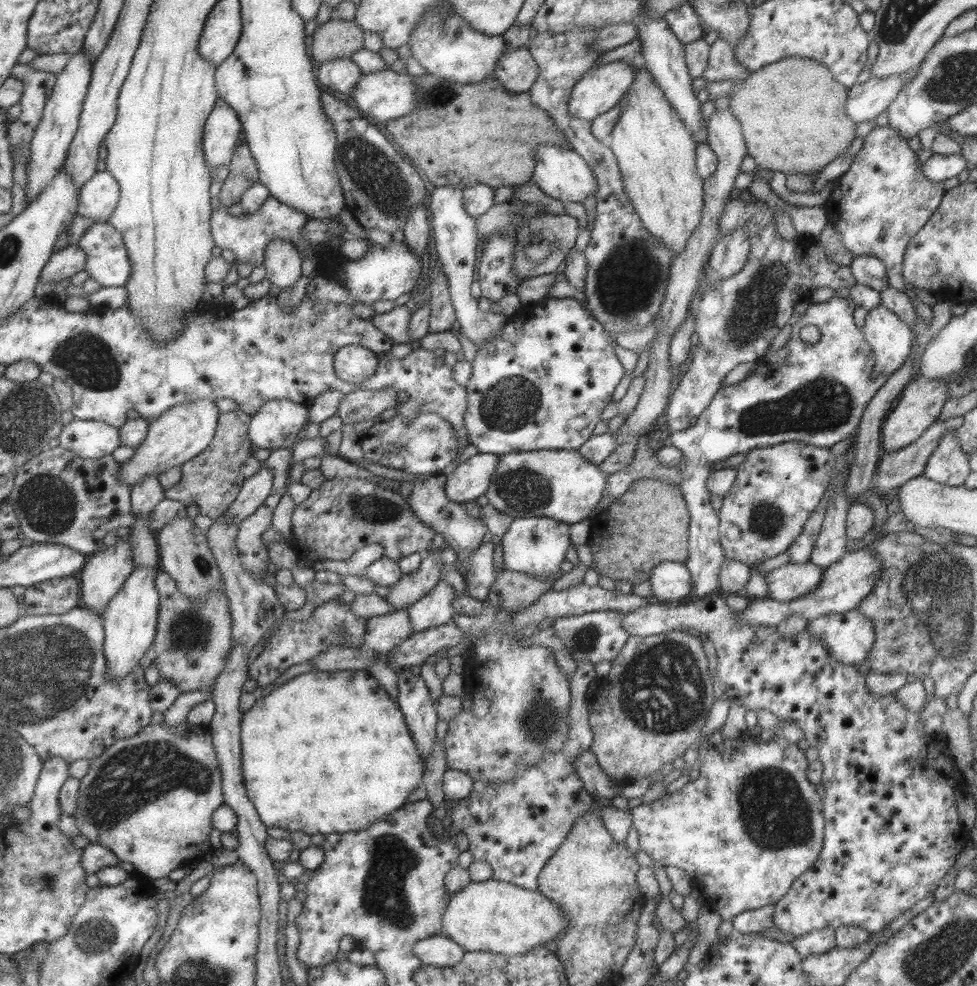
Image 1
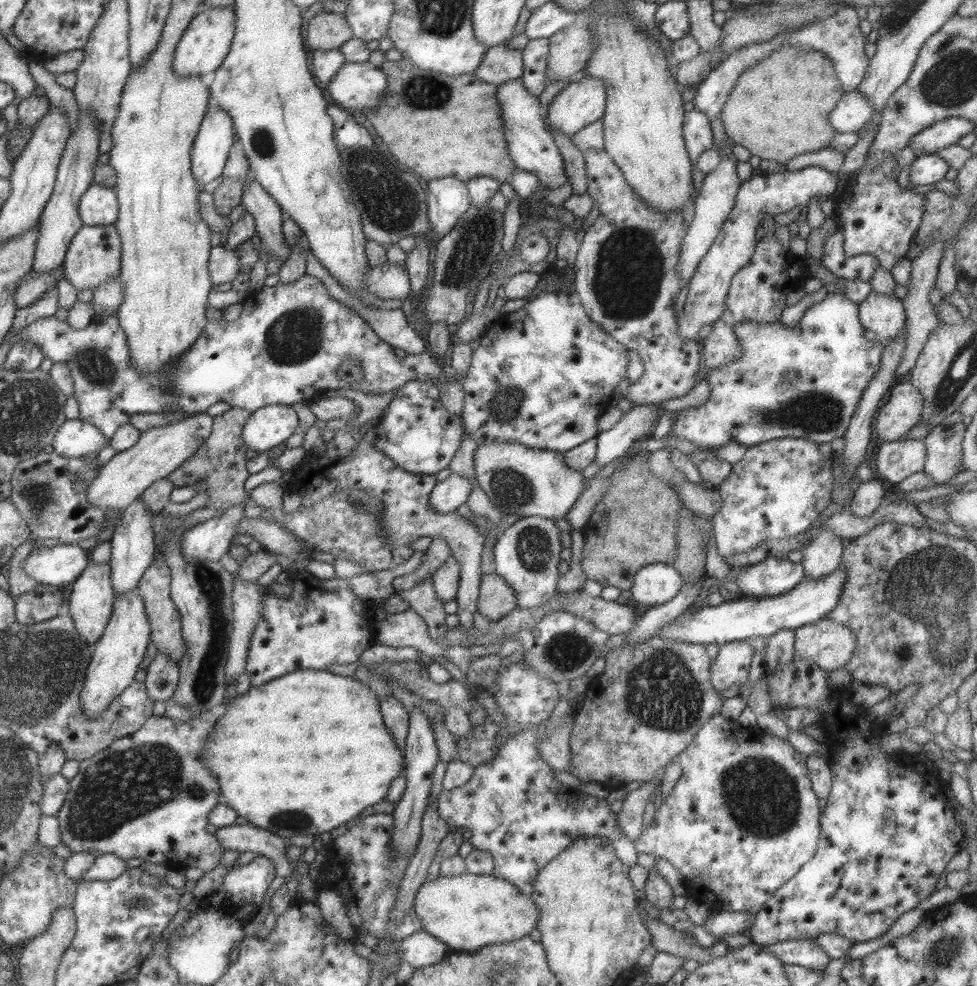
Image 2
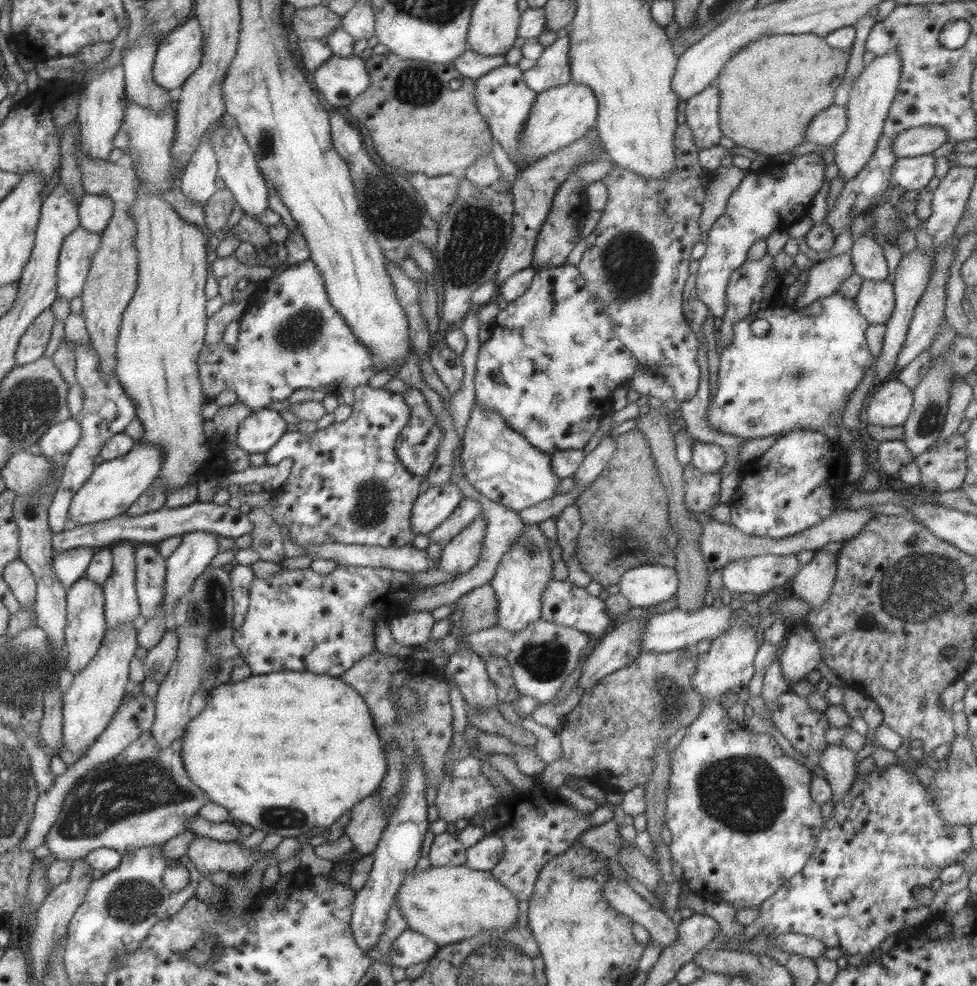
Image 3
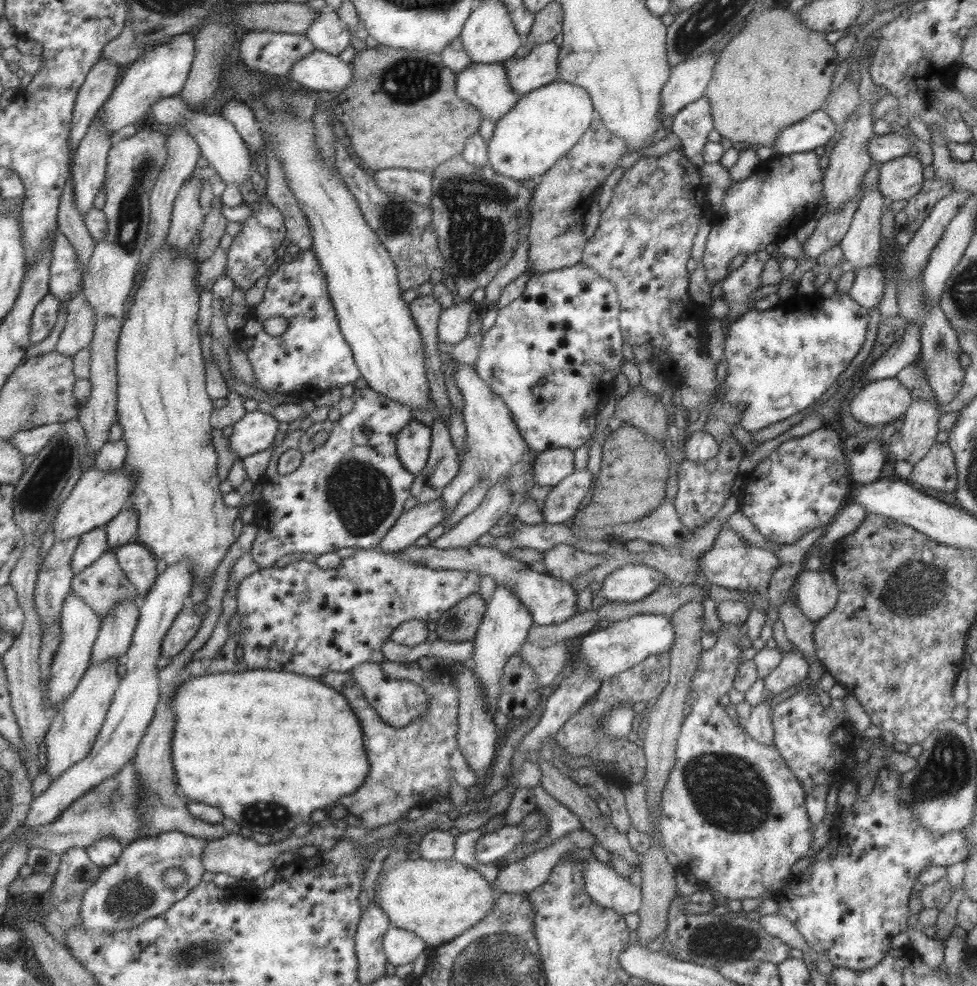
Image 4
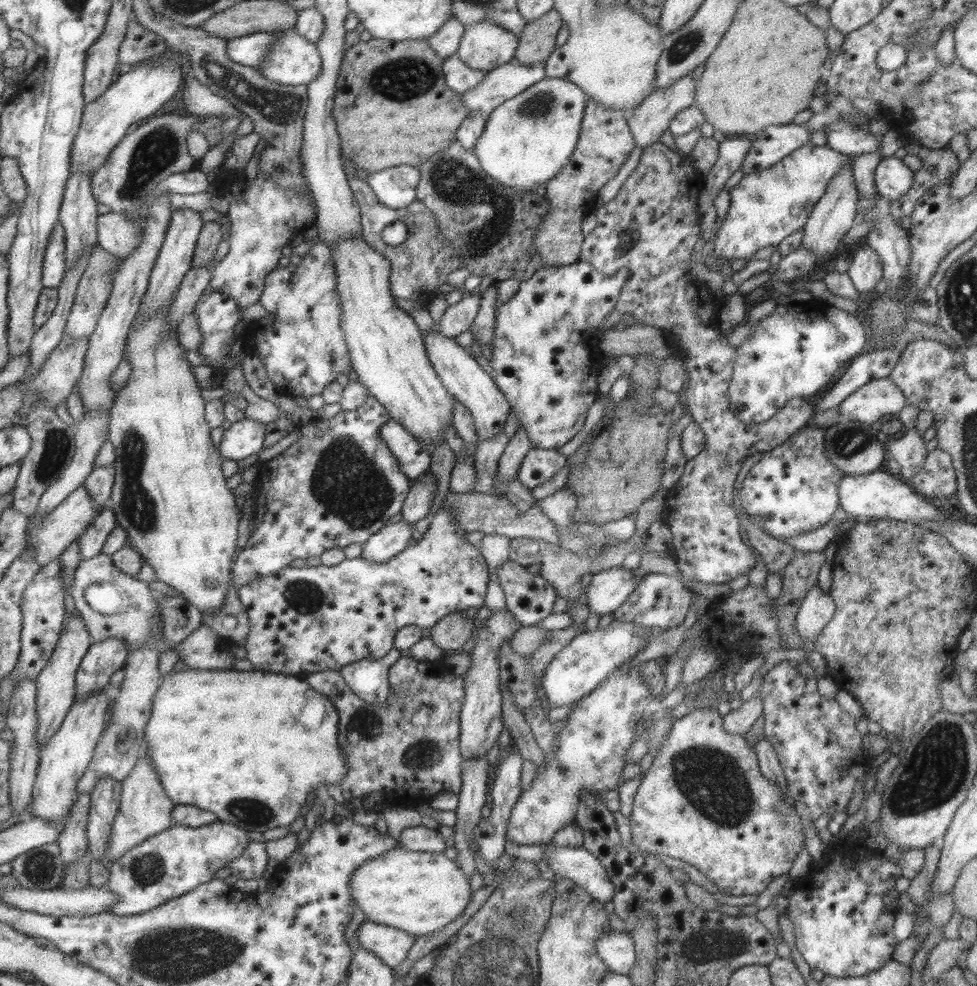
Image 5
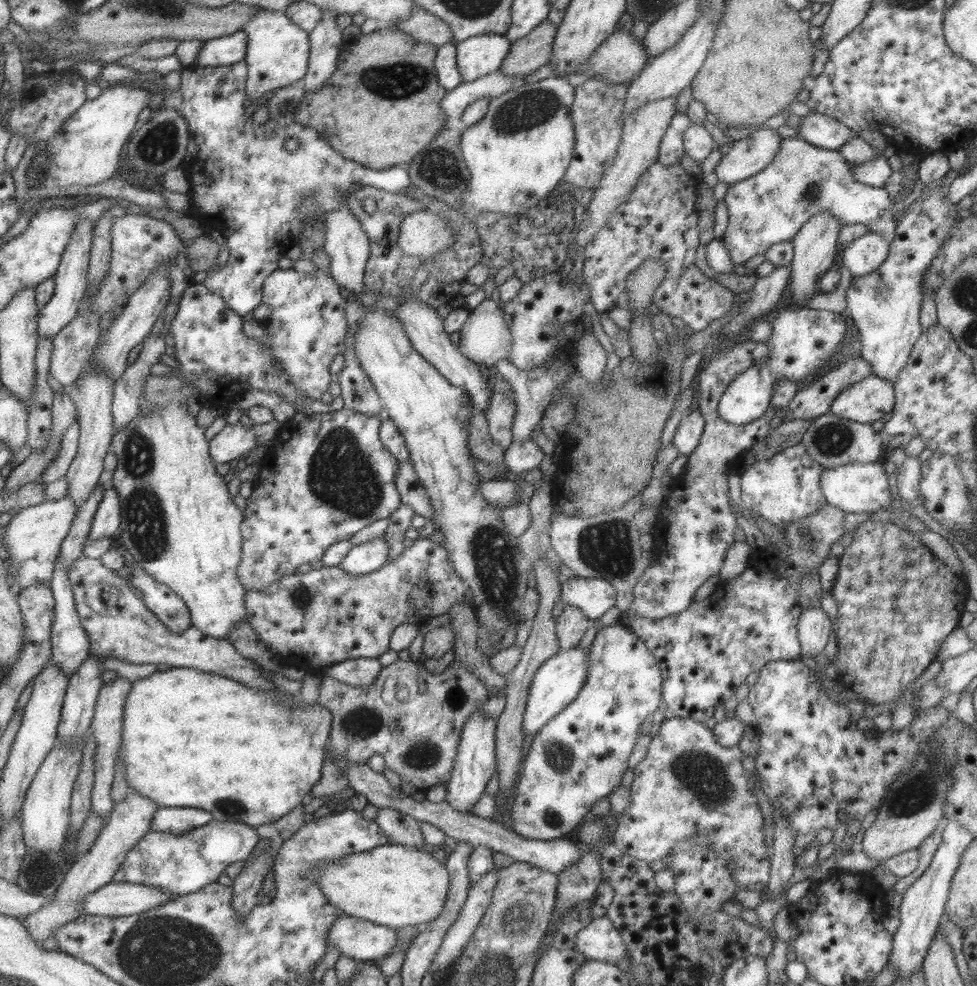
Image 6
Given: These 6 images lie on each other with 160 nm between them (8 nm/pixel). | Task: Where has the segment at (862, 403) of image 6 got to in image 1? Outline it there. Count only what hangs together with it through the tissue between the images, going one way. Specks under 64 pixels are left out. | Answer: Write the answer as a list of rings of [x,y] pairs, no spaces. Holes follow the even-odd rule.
[[[915,376],[901,391],[895,400],[891,410],[886,414],[881,425],[881,446],[885,452],[898,451],[900,448],[910,445],[931,423],[947,400],[946,384],[944,380],[931,380]]]

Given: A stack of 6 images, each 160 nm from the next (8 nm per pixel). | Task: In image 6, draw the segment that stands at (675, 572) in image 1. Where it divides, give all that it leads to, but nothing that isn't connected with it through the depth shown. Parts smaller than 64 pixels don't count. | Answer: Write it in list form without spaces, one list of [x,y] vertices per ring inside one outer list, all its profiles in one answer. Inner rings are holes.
[[[571,578],[560,584],[560,602],[577,608],[583,616],[596,622],[614,606],[617,591],[601,578]]]

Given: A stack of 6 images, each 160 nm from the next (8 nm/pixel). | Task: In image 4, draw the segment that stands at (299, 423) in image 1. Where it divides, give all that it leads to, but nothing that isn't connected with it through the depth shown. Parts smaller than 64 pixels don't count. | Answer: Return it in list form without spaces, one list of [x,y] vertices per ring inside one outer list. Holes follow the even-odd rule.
[[[257,409],[246,412],[232,424],[232,432],[227,440],[228,447],[239,459],[261,452],[271,445],[277,432],[277,423],[269,413]]]

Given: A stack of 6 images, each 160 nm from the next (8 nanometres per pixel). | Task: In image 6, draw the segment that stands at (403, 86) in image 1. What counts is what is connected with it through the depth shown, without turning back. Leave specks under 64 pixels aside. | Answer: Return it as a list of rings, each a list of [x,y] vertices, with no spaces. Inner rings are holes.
[[[259,9],[240,28],[246,38],[244,62],[247,66],[247,79],[245,80],[245,96],[251,103],[269,91],[287,87],[295,82],[301,82],[309,58],[309,32],[293,24],[291,20],[279,11]]]

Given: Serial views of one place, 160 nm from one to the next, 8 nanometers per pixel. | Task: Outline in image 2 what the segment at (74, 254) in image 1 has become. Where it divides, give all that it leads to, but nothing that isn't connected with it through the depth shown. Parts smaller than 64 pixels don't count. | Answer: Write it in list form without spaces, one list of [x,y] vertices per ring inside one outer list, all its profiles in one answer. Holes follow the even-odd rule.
[[[62,264],[51,272],[29,271],[20,278],[19,284],[12,292],[12,301],[17,309],[29,306],[41,296],[44,290],[52,288],[62,277]]]

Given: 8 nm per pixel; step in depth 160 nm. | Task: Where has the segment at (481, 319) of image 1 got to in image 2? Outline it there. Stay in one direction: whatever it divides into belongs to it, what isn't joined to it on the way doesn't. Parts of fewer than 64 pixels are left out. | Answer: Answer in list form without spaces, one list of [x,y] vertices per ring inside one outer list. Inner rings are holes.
[[[443,177],[427,182],[426,215],[431,223],[432,230],[437,232],[438,237],[442,237],[453,226],[456,218],[470,206],[466,185],[455,179],[453,177]]]

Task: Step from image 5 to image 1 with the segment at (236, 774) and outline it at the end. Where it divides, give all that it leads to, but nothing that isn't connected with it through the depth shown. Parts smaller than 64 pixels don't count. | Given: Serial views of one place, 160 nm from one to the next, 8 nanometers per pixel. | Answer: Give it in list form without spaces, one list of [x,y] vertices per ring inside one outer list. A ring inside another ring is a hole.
[[[311,670],[307,674],[299,674],[279,684],[264,696],[258,696],[254,705],[245,711],[240,718],[239,742],[241,745],[241,776],[249,802],[257,812],[259,820],[265,826],[277,826],[286,831],[301,830],[305,834],[329,834],[330,832],[346,833],[356,831],[377,820],[387,819],[387,814],[405,806],[406,796],[416,788],[422,778],[424,763],[418,755],[410,732],[403,722],[403,715],[395,700],[383,690],[383,687],[372,677],[361,676],[357,671],[317,672]]]

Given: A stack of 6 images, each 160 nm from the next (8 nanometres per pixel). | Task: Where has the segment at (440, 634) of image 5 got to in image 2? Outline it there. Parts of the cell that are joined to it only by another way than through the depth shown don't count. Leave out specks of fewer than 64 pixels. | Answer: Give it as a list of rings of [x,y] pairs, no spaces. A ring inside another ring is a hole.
[[[490,571],[482,576],[476,606],[479,615],[483,615],[492,624],[511,614],[515,602],[517,596],[499,575]]]

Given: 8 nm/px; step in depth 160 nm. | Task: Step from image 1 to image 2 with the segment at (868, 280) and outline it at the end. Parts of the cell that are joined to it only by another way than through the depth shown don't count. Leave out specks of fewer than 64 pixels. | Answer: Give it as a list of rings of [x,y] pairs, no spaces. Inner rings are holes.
[[[836,228],[827,236],[823,242],[820,264],[837,277],[868,282],[874,268],[877,268],[878,260],[870,254],[845,256],[842,249],[843,239],[844,236],[840,228]]]

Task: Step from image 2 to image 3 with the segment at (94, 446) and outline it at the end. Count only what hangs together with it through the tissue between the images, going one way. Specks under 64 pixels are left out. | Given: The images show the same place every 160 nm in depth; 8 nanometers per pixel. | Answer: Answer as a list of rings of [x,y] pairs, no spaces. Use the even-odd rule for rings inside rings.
[[[69,417],[52,424],[36,442],[38,452],[44,457],[69,452],[80,439],[79,423]]]

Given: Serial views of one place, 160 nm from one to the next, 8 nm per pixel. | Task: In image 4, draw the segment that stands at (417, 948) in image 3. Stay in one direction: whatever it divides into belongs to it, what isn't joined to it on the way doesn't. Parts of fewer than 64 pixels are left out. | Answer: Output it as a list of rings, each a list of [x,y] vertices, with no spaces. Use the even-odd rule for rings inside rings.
[[[389,927],[383,935],[382,947],[386,962],[397,967],[415,960],[426,944],[408,930]]]

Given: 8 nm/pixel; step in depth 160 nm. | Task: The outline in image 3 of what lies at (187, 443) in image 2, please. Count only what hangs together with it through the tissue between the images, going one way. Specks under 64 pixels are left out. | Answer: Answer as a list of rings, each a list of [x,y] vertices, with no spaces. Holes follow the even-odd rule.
[[[135,443],[127,454],[95,465],[92,474],[71,497],[67,519],[77,525],[109,520],[124,512],[158,475],[162,452],[152,444]]]

